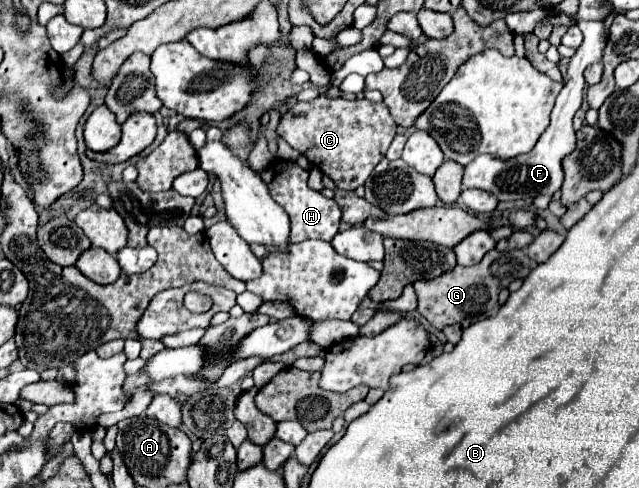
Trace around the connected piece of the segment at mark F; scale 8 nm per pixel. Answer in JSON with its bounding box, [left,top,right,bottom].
[464,21,606,201]

